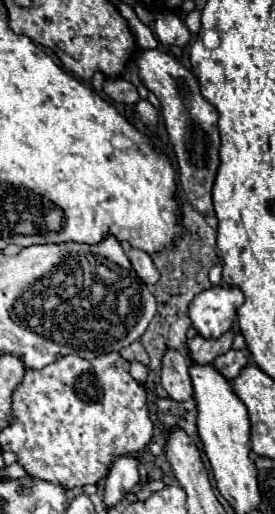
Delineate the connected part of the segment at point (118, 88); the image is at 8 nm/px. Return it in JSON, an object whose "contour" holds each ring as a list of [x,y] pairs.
{"contour":[[[121,77],[117,79],[105,79],[103,83],[103,91],[117,103],[137,103],[139,101],[139,93],[137,87]]]}

